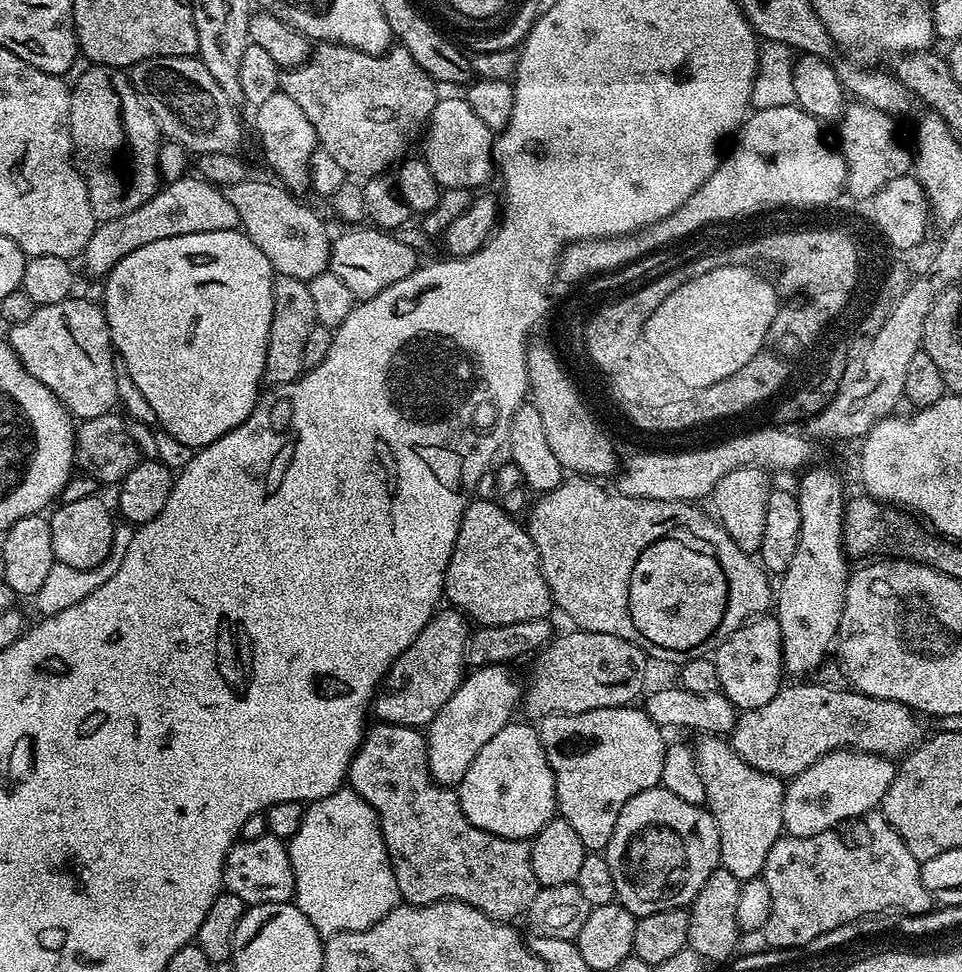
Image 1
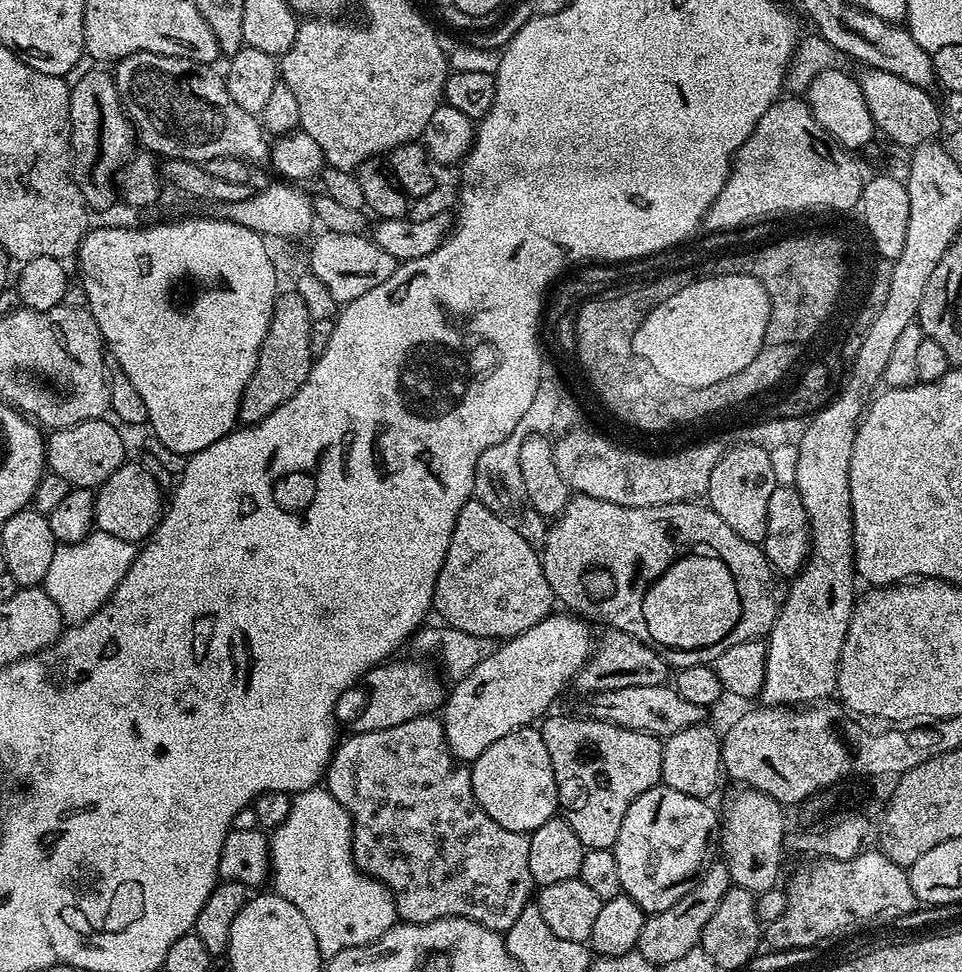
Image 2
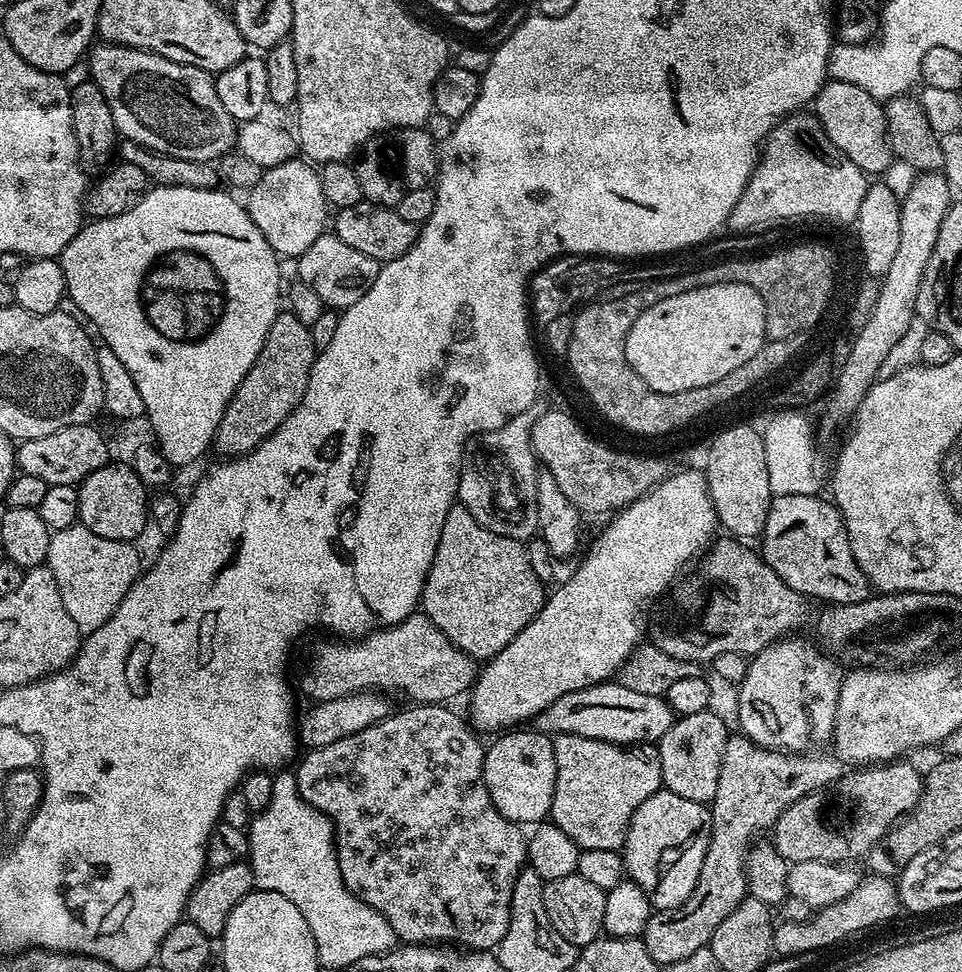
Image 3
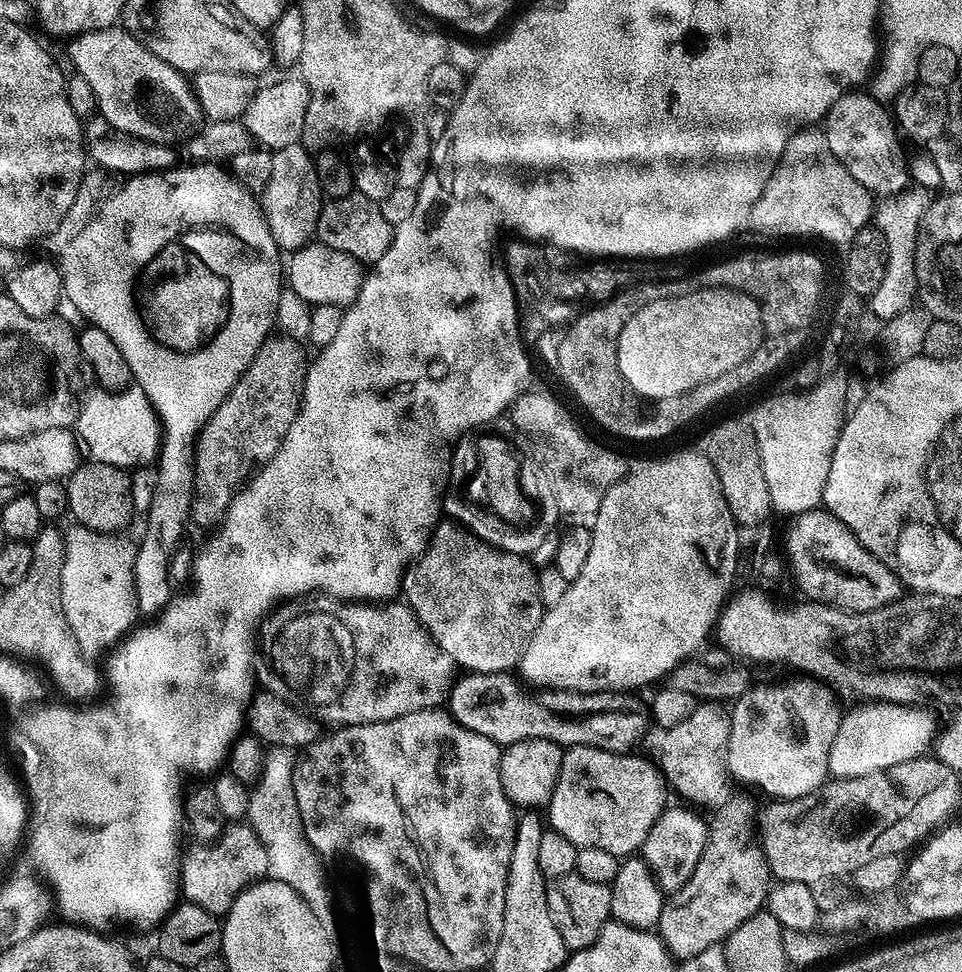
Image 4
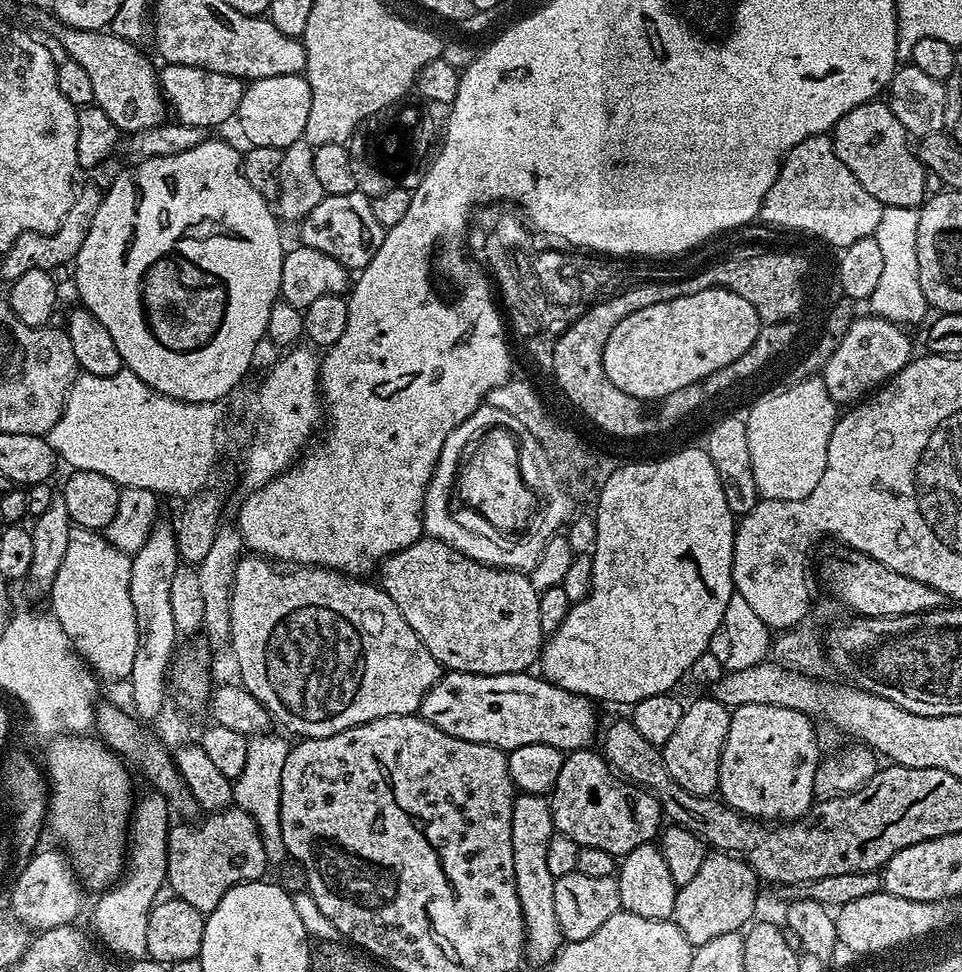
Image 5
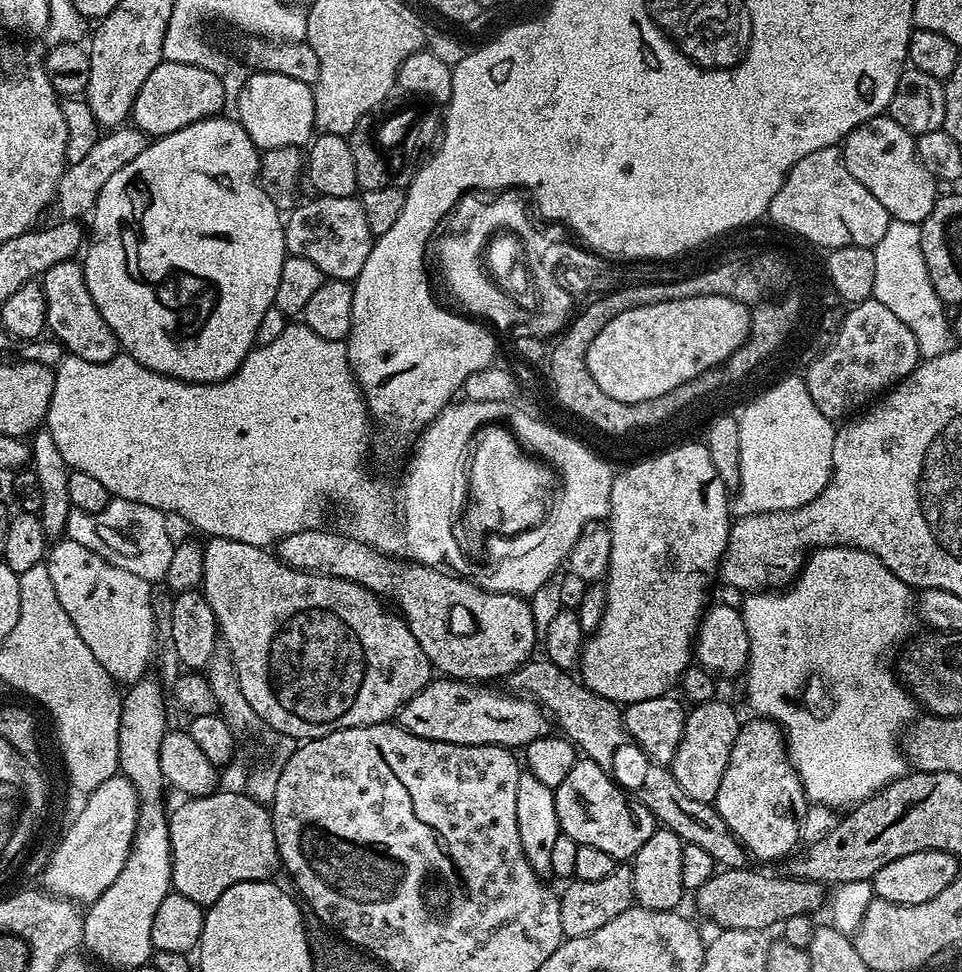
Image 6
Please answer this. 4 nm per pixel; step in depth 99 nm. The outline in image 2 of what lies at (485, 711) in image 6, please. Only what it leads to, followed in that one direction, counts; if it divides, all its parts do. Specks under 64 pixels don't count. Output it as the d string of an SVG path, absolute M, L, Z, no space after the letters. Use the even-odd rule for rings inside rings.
M667 683L658 686L626 686L626 690L606 690L605 692L594 692L587 697L588 705L585 706L583 715L593 720L609 720L611 724L617 724L630 730L648 732L652 736L667 738L678 734L678 730L686 730L686 726L703 724L706 720L706 709L694 702L686 702L682 694L676 692L675 687Z

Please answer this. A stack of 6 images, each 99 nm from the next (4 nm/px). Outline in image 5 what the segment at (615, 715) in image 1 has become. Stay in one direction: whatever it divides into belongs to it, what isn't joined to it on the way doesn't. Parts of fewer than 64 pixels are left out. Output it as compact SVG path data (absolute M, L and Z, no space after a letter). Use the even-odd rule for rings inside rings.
M581 750L565 755L558 782L552 787L552 821L561 836L574 838L582 848L595 846L606 854L623 858L630 850L655 841L661 831L660 804L650 792L623 779L608 767L599 751Z

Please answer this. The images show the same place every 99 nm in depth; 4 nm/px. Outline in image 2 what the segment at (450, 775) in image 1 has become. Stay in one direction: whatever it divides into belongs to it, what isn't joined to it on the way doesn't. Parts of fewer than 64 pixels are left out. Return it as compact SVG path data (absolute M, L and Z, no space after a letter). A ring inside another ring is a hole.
M553 614L547 616L542 622L530 626L522 634L505 640L486 658L479 666L474 666L466 678L455 681L447 693L442 705L442 723L444 737L448 743L448 751L461 762L477 760L486 750L486 746L494 746L498 738L506 738L519 728L529 727L535 716L543 717L549 711L548 707L556 700L556 695L567 686L571 680L579 677L581 668L588 662L588 657L594 651L594 639L589 621L575 614Z

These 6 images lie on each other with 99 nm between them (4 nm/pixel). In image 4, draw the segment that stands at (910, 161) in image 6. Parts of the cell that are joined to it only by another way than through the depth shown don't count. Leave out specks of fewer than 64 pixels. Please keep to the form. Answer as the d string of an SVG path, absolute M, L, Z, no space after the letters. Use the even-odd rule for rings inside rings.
M864 90L845 91L830 106L822 121L822 131L834 158L862 182L873 197L883 198L902 192L909 187L908 160L900 149L901 137L893 113L883 103ZM897 136L897 137L896 137ZM900 139L900 140L899 140Z

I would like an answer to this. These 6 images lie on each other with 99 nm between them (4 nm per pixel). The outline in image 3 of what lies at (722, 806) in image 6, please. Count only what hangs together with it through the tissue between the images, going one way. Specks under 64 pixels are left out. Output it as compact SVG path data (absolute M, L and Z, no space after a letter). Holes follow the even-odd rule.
M789 634L783 640L776 640L770 646L766 646L761 652L755 653L748 661L748 669L738 685L740 693L736 696L736 720L740 723L739 731L748 739L753 740L758 746L769 748L775 752L787 752L789 754L808 754L816 748L819 744L824 744L833 739L836 731L836 711L838 710L838 694L842 690L842 682L844 681L846 672L842 667L841 661L834 656L829 656L824 651L819 643L811 644L808 640L803 640L803 635Z

